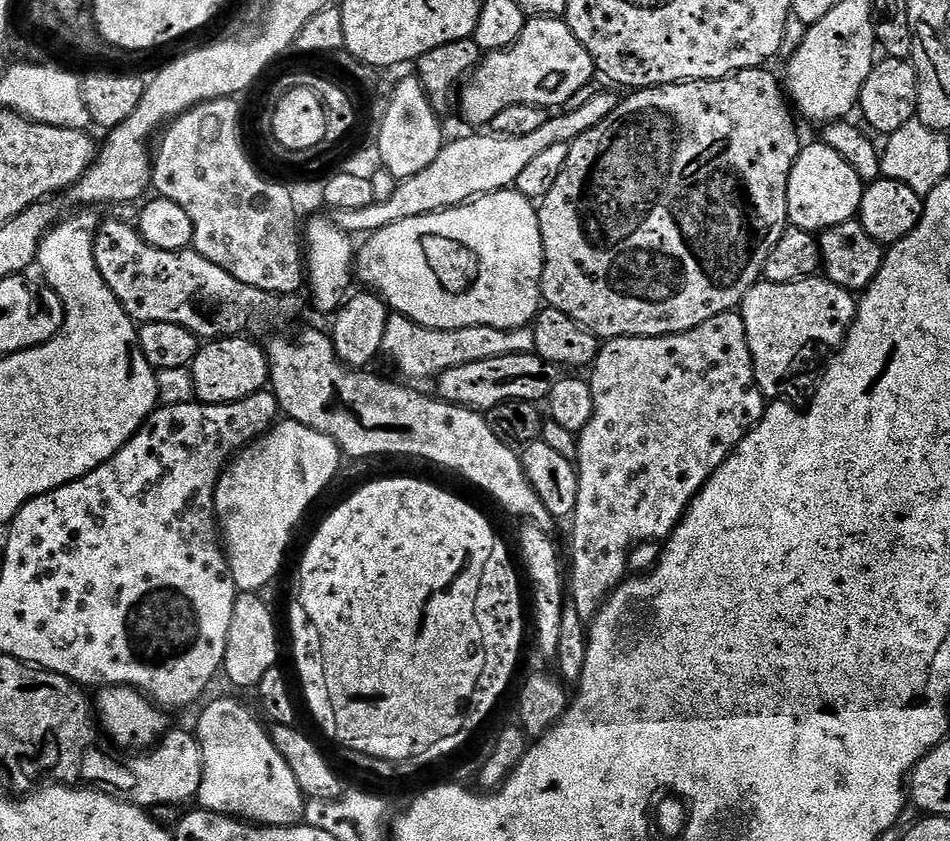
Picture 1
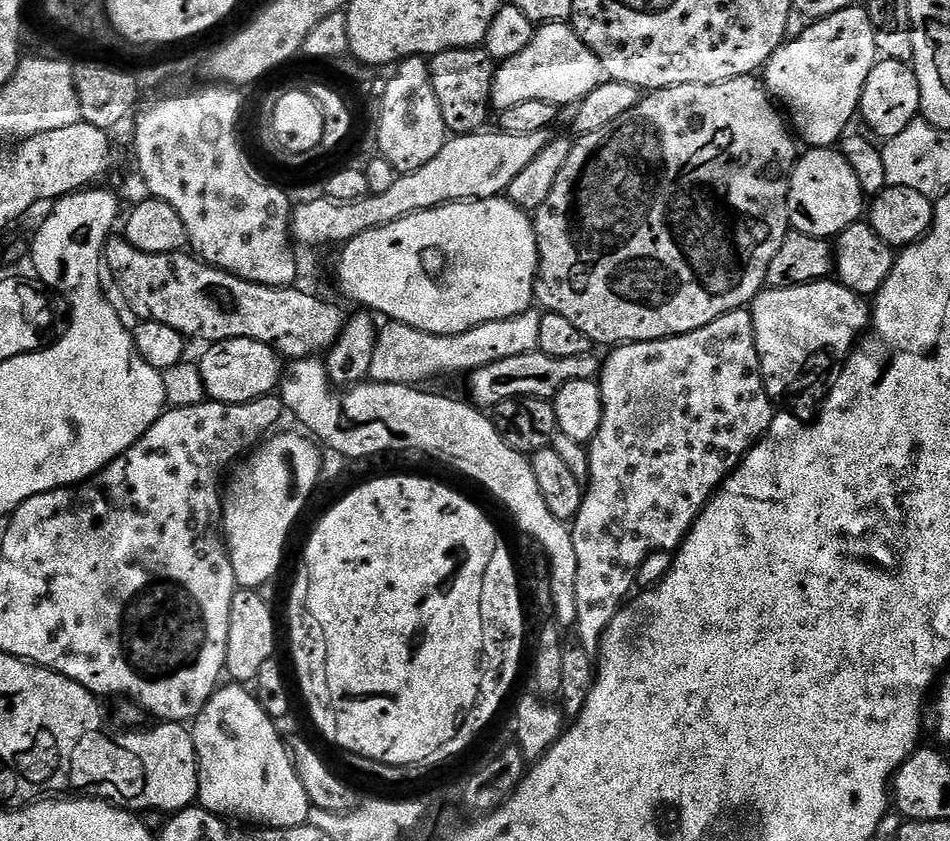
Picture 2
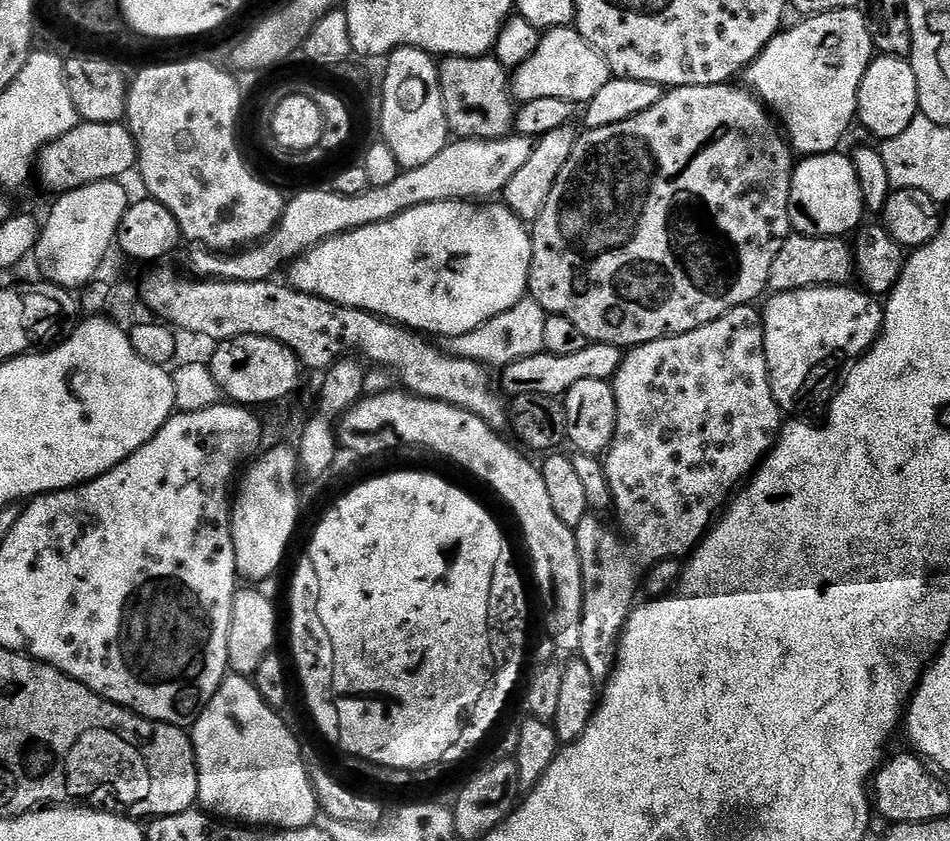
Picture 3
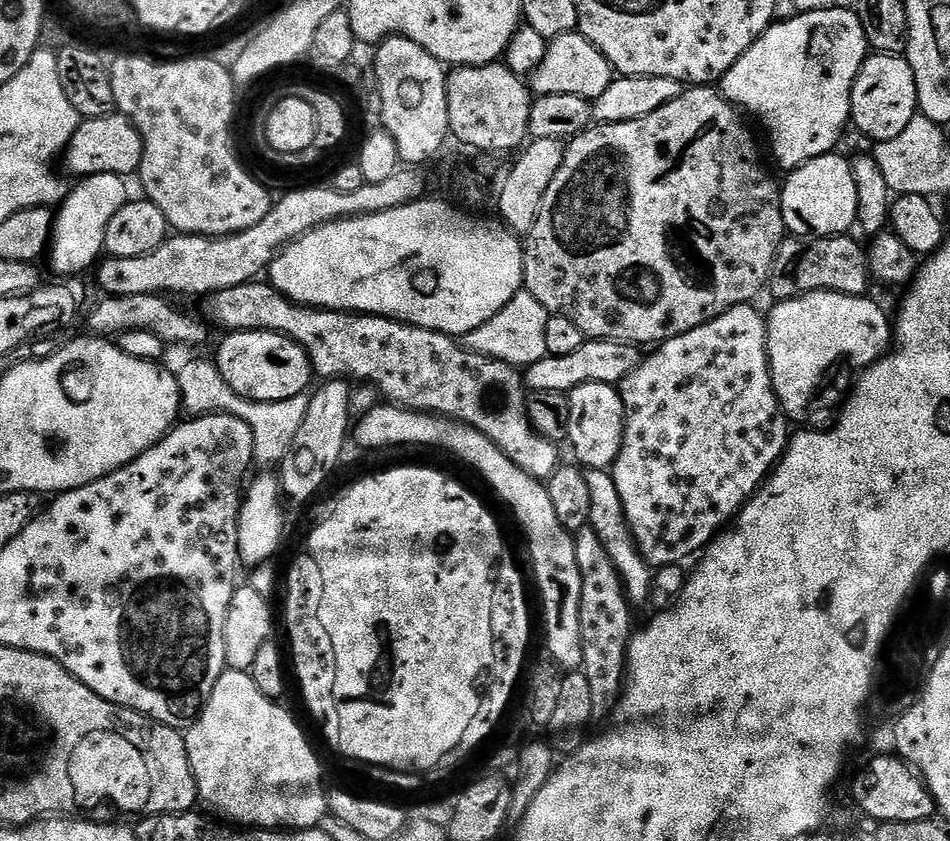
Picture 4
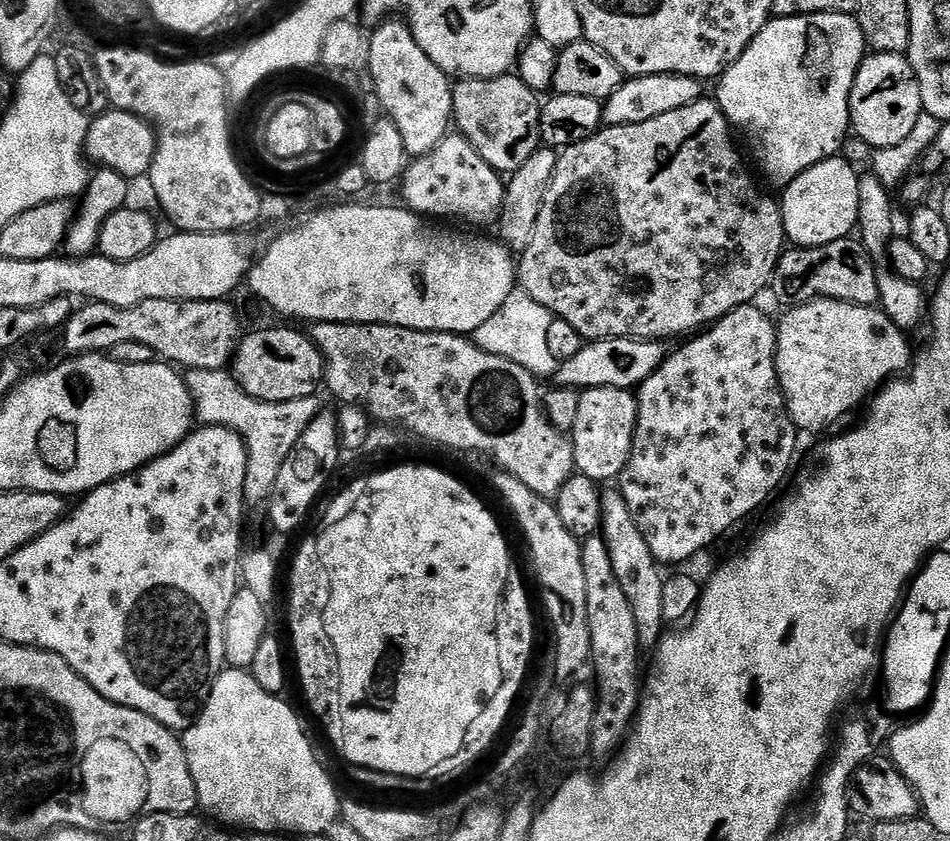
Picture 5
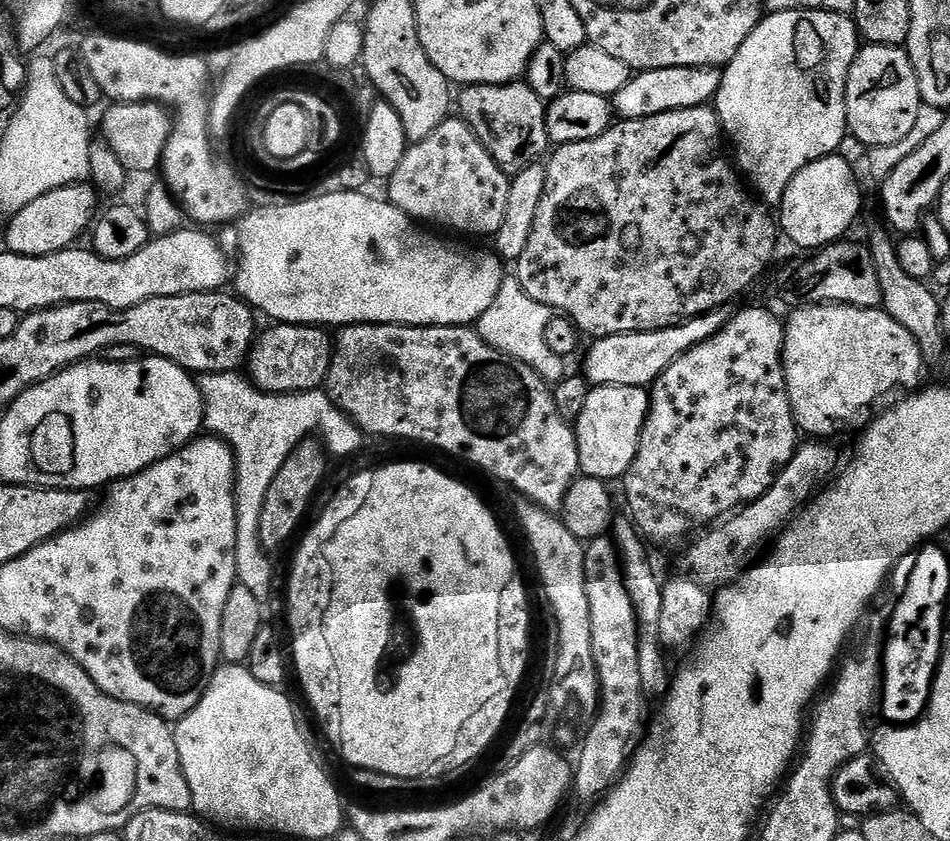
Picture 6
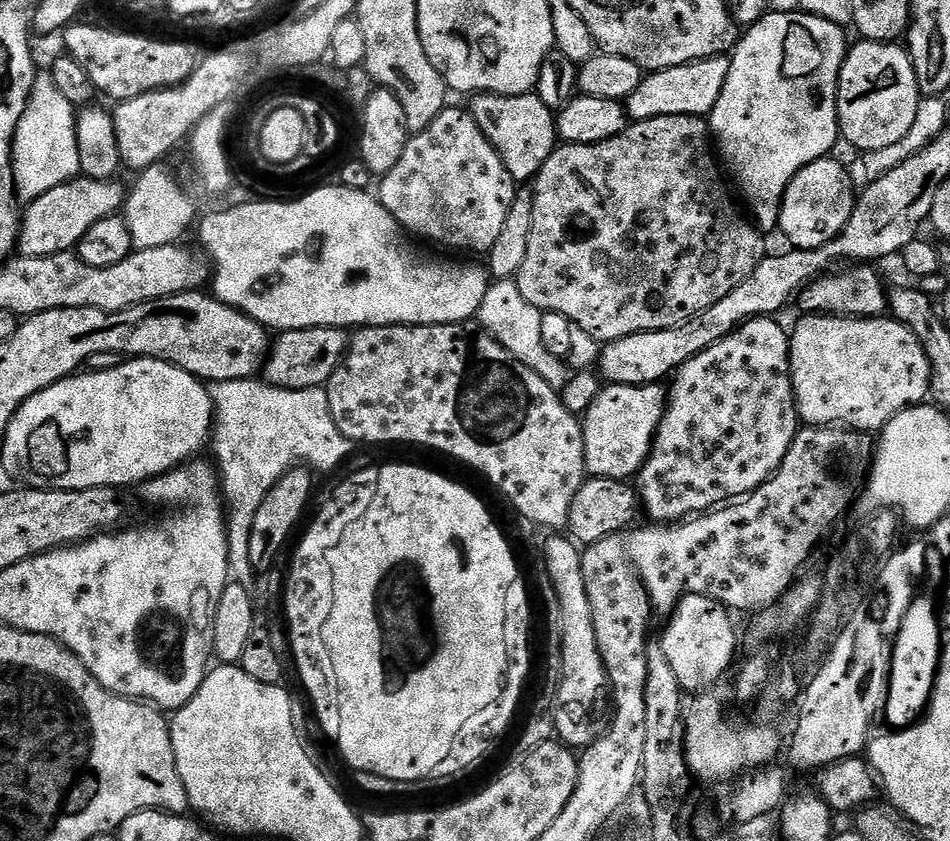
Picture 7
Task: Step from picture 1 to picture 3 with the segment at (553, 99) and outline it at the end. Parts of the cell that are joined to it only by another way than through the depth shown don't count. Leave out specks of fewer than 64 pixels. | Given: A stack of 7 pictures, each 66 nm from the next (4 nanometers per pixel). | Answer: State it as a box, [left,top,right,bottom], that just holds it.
[510,27,609,106]

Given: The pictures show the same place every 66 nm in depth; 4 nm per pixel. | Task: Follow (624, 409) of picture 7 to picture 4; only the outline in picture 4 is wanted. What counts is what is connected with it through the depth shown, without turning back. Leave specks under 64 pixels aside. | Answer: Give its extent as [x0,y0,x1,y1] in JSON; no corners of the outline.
[567,382,624,469]

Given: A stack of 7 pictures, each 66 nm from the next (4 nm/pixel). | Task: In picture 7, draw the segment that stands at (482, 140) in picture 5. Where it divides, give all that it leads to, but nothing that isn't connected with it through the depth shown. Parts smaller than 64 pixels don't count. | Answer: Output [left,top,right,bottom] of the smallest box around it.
[470,94,558,182]

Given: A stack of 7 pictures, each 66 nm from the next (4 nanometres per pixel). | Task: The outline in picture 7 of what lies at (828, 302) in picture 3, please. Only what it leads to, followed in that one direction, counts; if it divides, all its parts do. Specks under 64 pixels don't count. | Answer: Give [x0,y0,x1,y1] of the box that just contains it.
[788,314,930,434]

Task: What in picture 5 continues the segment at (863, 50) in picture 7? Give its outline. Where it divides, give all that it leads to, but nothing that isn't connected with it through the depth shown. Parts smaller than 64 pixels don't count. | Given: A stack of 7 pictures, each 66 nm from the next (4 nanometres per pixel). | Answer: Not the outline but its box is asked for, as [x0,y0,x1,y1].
[848,52,924,150]

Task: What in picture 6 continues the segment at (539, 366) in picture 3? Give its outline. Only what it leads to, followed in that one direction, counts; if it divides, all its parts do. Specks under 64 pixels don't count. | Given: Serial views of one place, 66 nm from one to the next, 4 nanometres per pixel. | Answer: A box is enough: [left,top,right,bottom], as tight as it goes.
[582,307,734,388]

